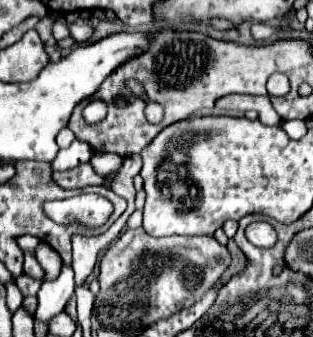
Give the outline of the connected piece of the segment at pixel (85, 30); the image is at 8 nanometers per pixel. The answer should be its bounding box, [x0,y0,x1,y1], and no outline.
[67,21,93,43]

